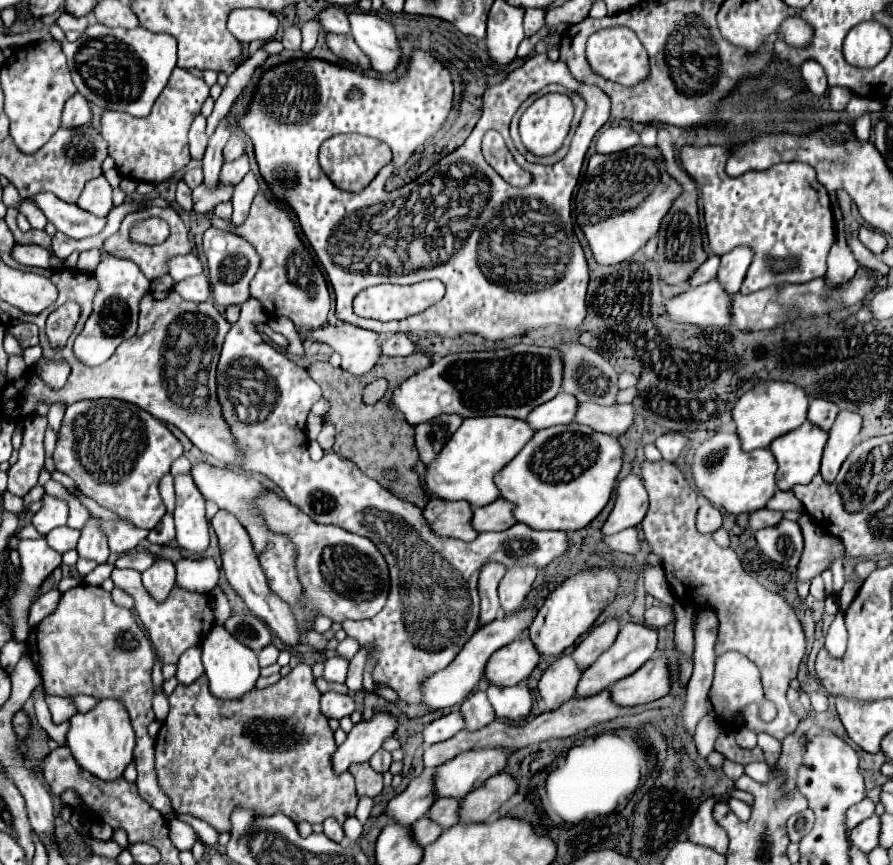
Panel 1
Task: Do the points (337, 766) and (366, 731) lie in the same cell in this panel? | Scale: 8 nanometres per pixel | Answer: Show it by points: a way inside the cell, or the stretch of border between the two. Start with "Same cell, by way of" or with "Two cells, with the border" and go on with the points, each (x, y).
Same cell, by way of (351, 745)

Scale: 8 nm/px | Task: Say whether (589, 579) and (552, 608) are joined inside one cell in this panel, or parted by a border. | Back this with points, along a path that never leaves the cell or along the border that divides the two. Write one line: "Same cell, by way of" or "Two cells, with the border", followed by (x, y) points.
Same cell, by way of (561, 600)

